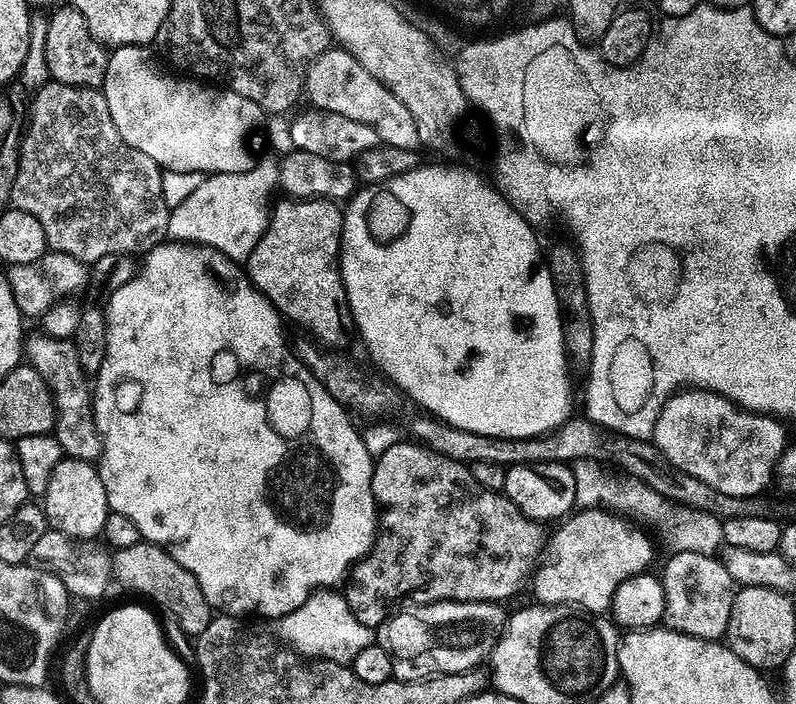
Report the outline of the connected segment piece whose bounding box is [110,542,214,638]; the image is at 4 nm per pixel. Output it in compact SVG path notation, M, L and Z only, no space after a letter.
M141 542L134 546L117 548L111 553L112 580L122 587L137 592L145 601L151 602L157 609L165 608L167 615L177 620L178 624L189 638L195 638L210 626L214 609L206 602L206 594L202 594L202 586L170 554L159 544Z

